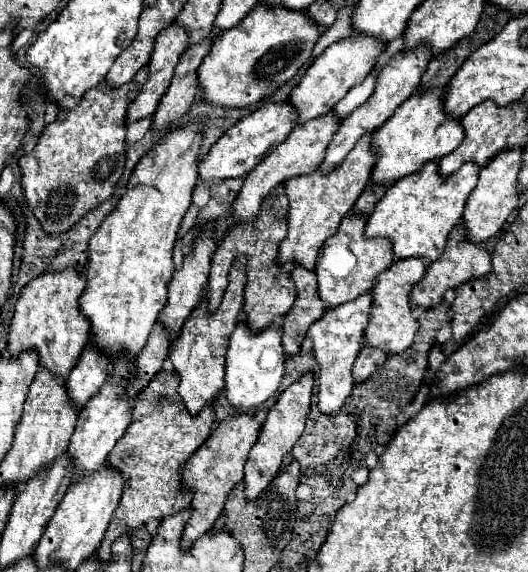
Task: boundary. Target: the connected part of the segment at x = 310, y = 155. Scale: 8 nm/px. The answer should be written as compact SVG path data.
M327 112L319 118L313 118L301 126L297 126L289 136L287 140L283 140L279 146L275 146L275 150L271 150L271 154L267 154L259 166L247 174L245 178L245 184L235 200L235 220L239 222L251 222L255 216L257 216L257 210L263 202L263 198L281 182L289 180L289 178L295 178L295 176L303 176L303 174L311 174L317 170L317 166L323 162L325 158L325 150L331 142L331 138L335 136L335 132L339 130L339 124L341 120L333 114L333 112Z

